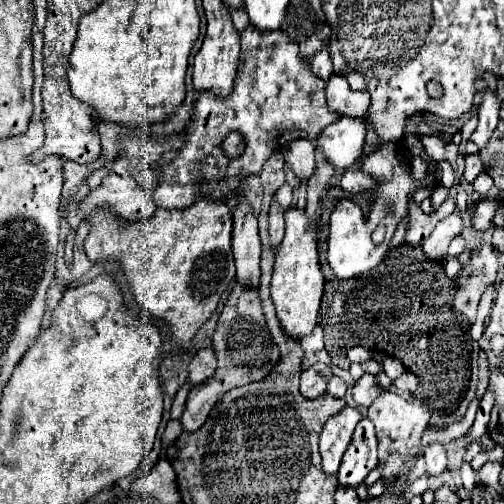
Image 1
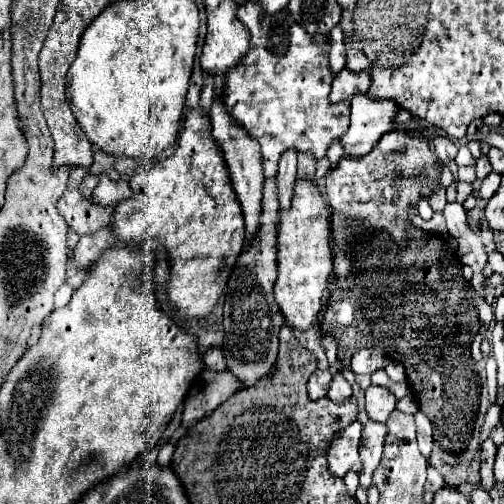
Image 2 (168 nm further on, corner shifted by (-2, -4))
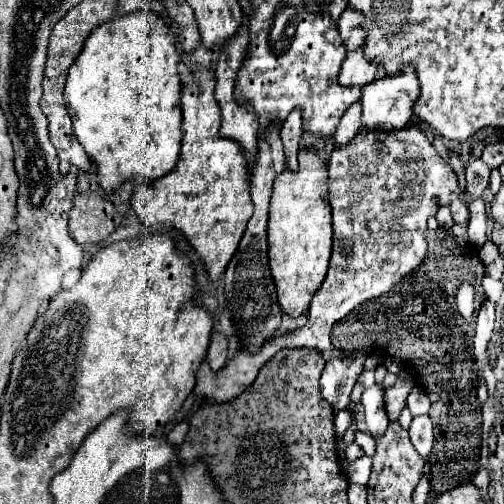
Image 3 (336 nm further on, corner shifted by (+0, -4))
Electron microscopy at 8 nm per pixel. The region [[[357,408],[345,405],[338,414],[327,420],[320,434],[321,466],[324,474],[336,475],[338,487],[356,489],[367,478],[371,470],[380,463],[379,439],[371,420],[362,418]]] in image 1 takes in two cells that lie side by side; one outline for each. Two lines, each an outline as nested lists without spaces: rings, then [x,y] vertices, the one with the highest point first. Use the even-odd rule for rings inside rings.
[[[345,405],[338,414],[327,420],[320,434],[321,466],[324,474],[336,475],[352,435],[362,416],[357,408]]]
[[[362,418],[357,423],[347,450],[343,453],[337,471],[338,487],[356,489],[367,478],[371,470],[380,463],[379,439],[371,420]]]

